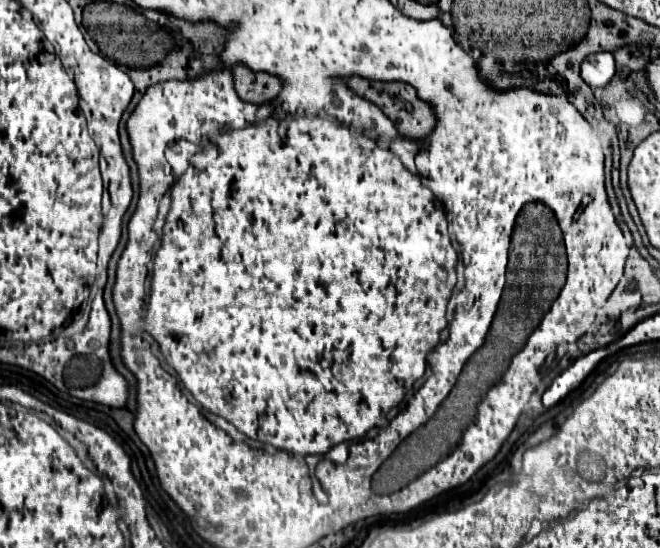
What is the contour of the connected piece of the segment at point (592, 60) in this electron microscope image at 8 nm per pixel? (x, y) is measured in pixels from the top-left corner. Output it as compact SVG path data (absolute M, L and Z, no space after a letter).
M599 52L583 60L581 78L591 88L605 88L615 76L615 58L609 52Z

